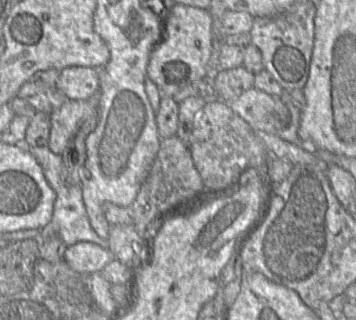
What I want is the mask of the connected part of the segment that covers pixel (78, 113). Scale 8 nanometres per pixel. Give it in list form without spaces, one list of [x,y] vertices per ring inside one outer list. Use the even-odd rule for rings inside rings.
[[[67,99],[50,114],[51,127],[47,146],[54,154],[62,155],[84,112],[85,101]]]

